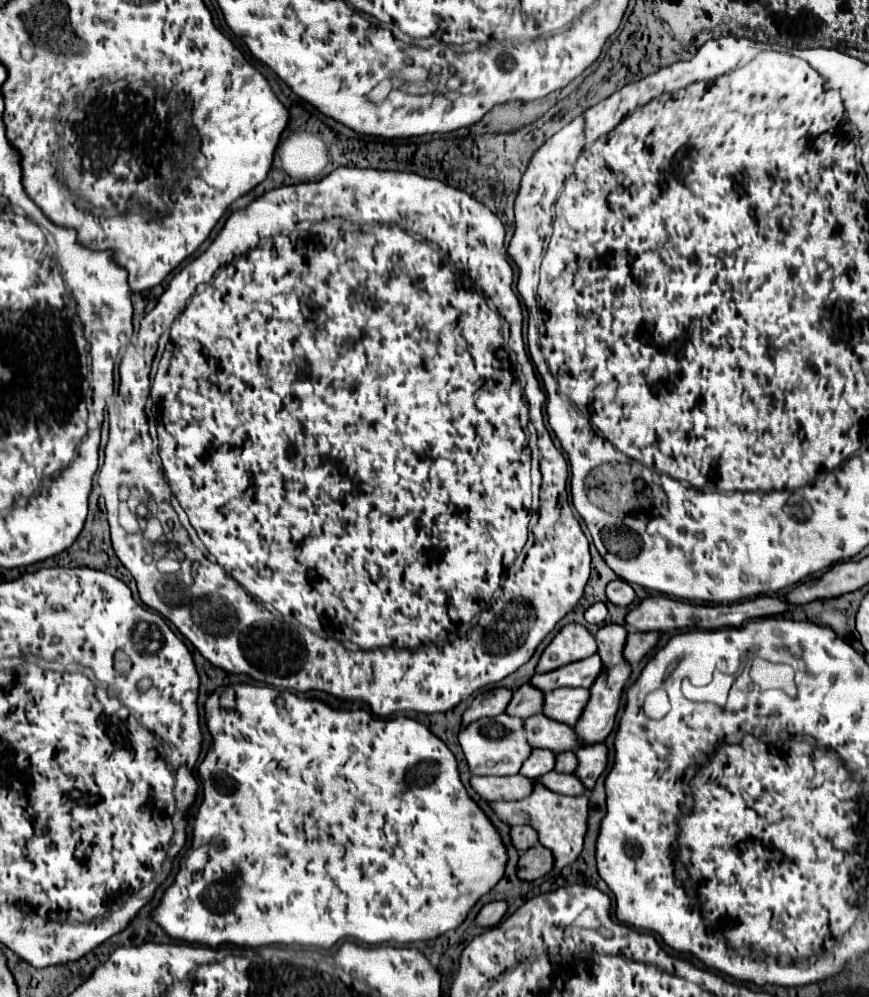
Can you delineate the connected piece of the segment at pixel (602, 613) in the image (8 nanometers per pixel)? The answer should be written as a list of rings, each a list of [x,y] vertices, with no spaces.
[[[603,601],[593,603],[593,605],[585,611],[585,619],[587,619],[589,623],[603,623],[605,617],[607,617],[607,605],[605,605]]]

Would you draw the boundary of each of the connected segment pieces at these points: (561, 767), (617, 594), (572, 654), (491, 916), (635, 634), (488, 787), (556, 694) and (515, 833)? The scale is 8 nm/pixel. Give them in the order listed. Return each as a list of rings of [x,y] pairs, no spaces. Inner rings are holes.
[[[565,751],[565,753],[557,753],[557,763],[555,763],[555,771],[559,773],[573,773],[577,769],[577,757],[573,751]]]
[[[611,581],[611,583],[607,585],[607,599],[609,599],[611,603],[615,603],[615,605],[627,607],[627,605],[631,605],[631,603],[635,601],[635,591],[633,591],[633,587],[631,587],[629,583],[625,583],[625,581]]]
[[[579,623],[565,625],[543,651],[537,673],[549,673],[573,661],[581,661],[597,653],[597,643],[591,631]]]
[[[491,901],[491,903],[483,905],[483,909],[481,909],[479,915],[477,915],[477,923],[483,925],[483,927],[493,927],[493,925],[497,925],[497,923],[505,917],[507,907],[509,907],[507,901]]]
[[[629,631],[627,645],[625,645],[625,659],[633,665],[639,663],[659,641],[659,631]]]
[[[525,775],[471,777],[471,785],[487,801],[521,801],[533,791],[533,779]]]
[[[555,689],[551,693],[545,693],[545,707],[543,713],[555,721],[567,723],[571,727],[575,727],[575,723],[579,721],[579,717],[583,715],[583,709],[587,707],[591,697],[589,689]]]
[[[517,825],[511,829],[511,841],[519,851],[527,851],[529,847],[539,843],[539,835],[529,825]]]

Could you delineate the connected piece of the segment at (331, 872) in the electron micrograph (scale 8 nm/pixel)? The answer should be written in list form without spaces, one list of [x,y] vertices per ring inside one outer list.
[[[236,683],[233,689],[237,699],[235,709],[221,709],[219,689],[213,691],[205,701],[205,705],[211,703],[211,713],[207,713],[205,707],[205,717],[213,743],[197,769],[197,777],[203,787],[203,801],[195,811],[191,843],[191,849],[199,849],[201,845],[211,847],[211,851],[207,851],[209,861],[205,865],[205,875],[199,879],[199,883],[173,883],[165,889],[159,905],[151,911],[151,919],[171,939],[209,947],[233,943],[239,947],[305,945],[307,948],[315,945],[315,948],[331,949],[339,939],[352,940],[363,947],[396,947],[396,943],[409,945],[419,941],[431,941],[451,929],[457,929],[467,919],[475,903],[503,879],[509,857],[501,839],[501,831],[491,823],[489,815],[479,807],[479,803],[471,799],[465,785],[461,783],[455,755],[437,735],[431,733],[429,727],[405,716],[386,719],[365,709],[333,709],[321,699],[305,697],[291,691],[277,691],[275,687],[268,685]]]

